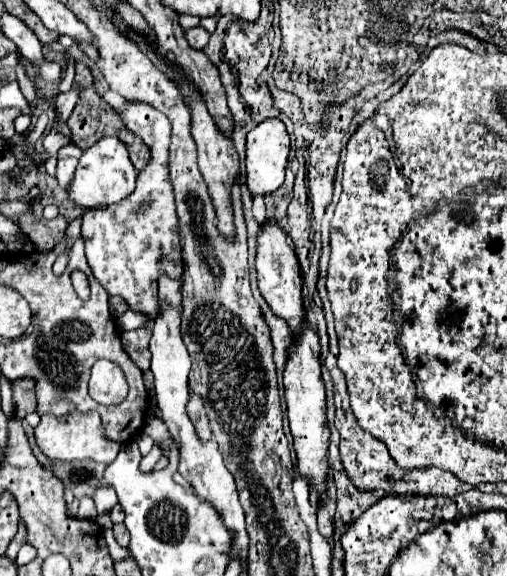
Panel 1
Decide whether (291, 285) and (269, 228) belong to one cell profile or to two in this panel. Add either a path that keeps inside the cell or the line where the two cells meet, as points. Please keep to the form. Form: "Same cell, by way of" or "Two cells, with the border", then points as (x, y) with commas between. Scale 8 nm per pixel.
Same cell, by way of (287, 261)

